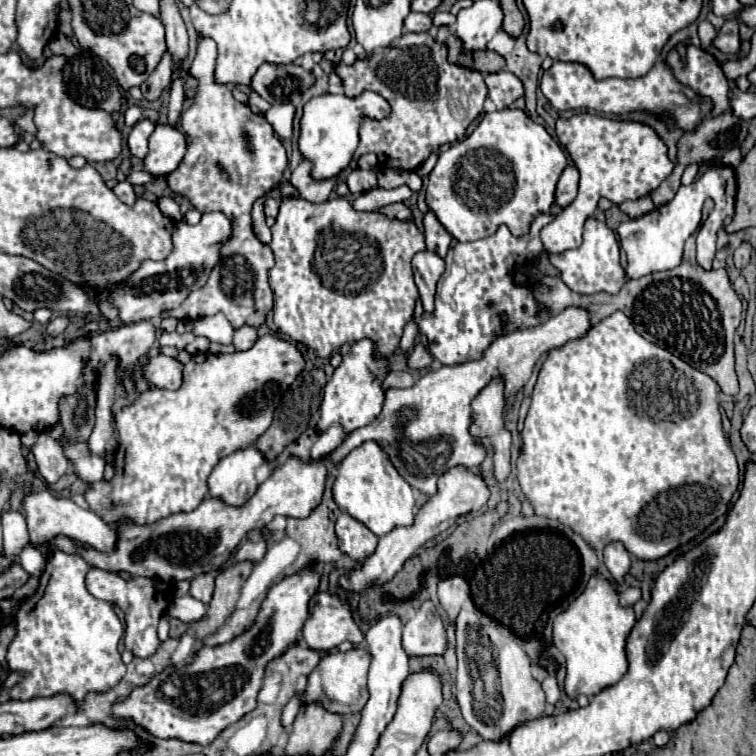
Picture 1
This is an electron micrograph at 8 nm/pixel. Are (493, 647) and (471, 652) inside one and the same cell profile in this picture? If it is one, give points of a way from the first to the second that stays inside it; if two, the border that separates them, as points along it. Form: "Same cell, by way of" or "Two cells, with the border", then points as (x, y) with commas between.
Same cell, by way of (480, 649)

